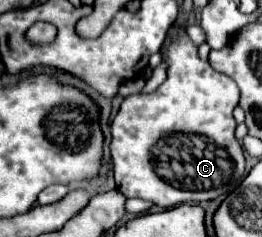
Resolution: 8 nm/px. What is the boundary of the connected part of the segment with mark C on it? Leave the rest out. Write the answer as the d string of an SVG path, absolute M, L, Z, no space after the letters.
M175 23L169 29L169 35L173 35L171 43L161 47L165 65L169 67L165 83L149 95L127 97L111 123L111 159L117 189L129 199L147 199L163 209L177 207L181 203L211 201L219 195L227 195L239 187L245 169L243 147L235 139L237 123L233 119L233 109L239 103L239 87L199 57L197 45L189 39L183 25Z

